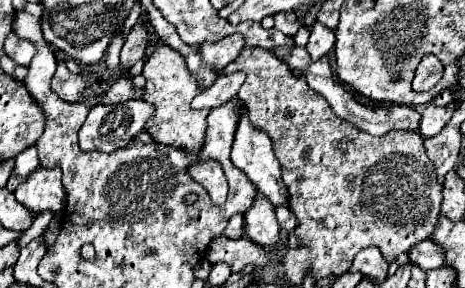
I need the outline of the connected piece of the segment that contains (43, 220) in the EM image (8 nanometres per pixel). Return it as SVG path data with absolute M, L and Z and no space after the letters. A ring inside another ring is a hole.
M44 211L44 213L40 213L40 215L36 217L34 225L22 233L22 239L18 241L18 245L24 247L24 245L28 245L32 239L40 237L40 235L48 229L48 225L52 223L52 219L54 219L54 213L52 213L52 211Z

